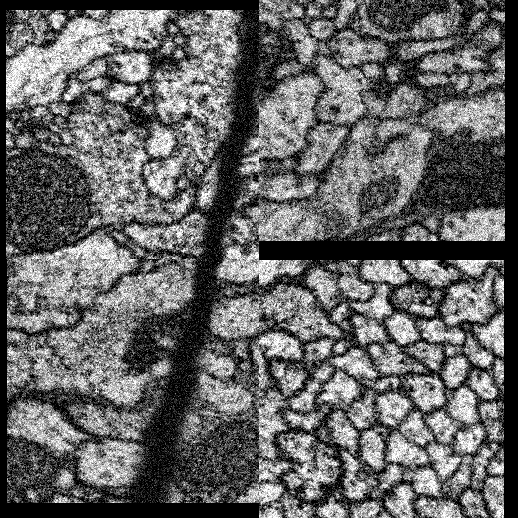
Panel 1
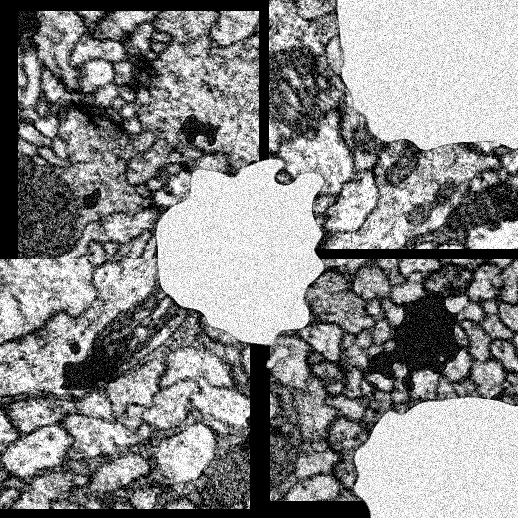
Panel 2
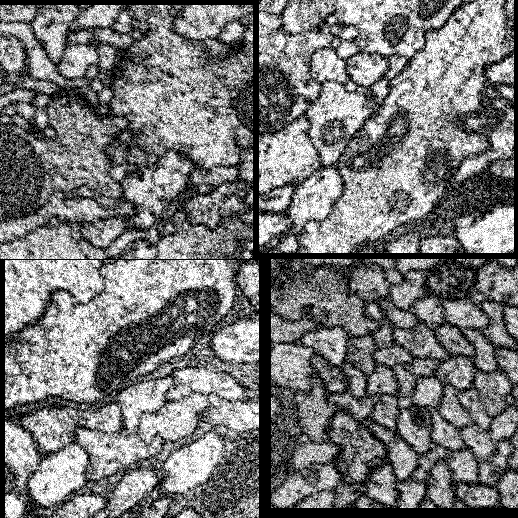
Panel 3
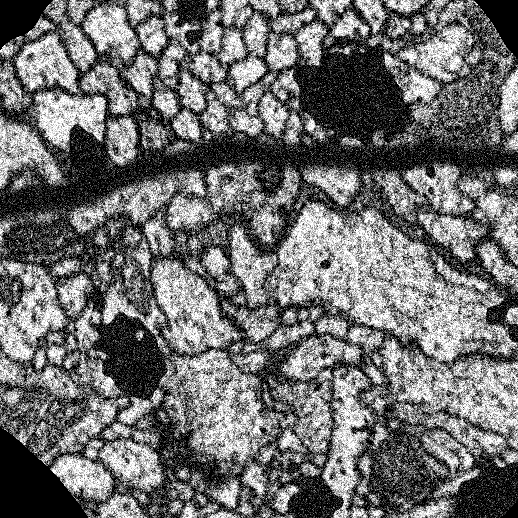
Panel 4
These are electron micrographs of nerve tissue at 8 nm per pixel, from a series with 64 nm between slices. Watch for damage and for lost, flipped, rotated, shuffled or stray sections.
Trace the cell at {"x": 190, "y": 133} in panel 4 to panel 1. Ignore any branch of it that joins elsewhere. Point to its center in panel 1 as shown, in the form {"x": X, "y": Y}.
{"x": 403, "y": 330}

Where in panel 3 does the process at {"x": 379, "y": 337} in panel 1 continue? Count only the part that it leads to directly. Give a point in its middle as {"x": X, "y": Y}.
{"x": 405, "y": 320}

